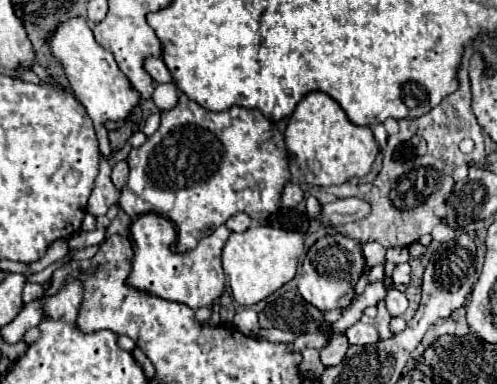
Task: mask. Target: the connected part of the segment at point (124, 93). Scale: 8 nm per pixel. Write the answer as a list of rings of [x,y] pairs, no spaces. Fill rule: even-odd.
[[[73,16],[61,22],[47,44],[53,58],[59,60],[77,100],[85,106],[95,126],[103,124],[105,120],[125,120],[139,104],[139,94],[131,88],[123,72],[119,70],[113,54],[95,42],[93,32],[83,16]]]

